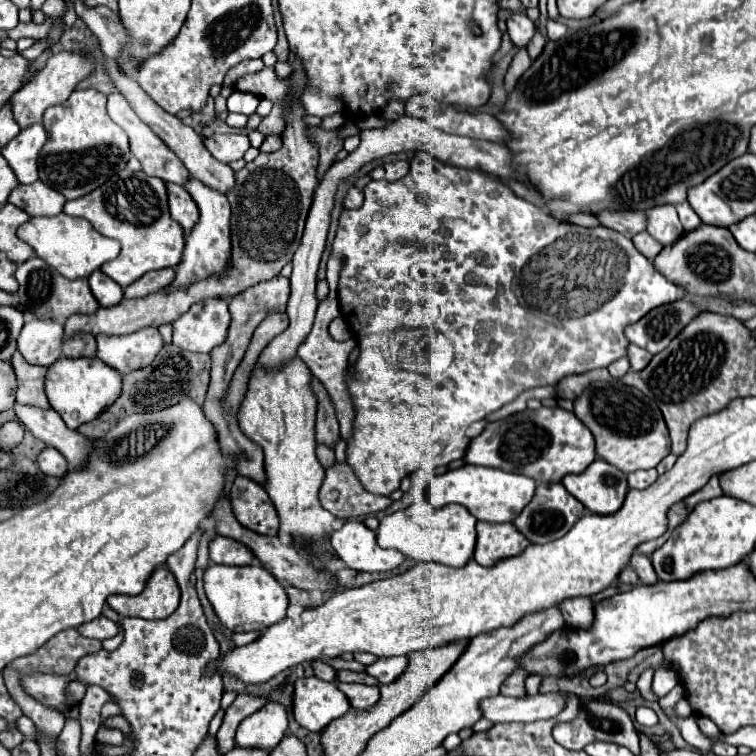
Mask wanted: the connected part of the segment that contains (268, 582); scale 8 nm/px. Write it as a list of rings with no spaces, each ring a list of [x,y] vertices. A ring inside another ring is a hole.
[[[209,565],[203,573],[205,593],[211,601],[219,621],[235,631],[265,631],[267,627],[279,623],[287,611],[287,593],[279,581],[261,565]]]

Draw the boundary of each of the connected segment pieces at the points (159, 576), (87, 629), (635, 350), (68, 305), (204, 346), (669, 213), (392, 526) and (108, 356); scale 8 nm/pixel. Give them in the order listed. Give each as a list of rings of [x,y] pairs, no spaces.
[[[161,565],[149,577],[141,595],[111,595],[107,605],[121,617],[141,617],[141,619],[165,619],[169,617],[181,601],[181,593],[173,573]]]
[[[99,615],[99,619],[93,619],[91,623],[83,623],[83,627],[77,627],[79,633],[83,637],[89,637],[89,639],[111,639],[119,633],[119,625],[113,623],[111,619],[107,619],[105,615]]]
[[[635,345],[627,347],[627,359],[629,359],[633,371],[641,371],[643,367],[647,367],[647,363],[651,361],[651,357],[653,355],[649,351],[643,351],[641,347],[635,347]]]
[[[31,257],[25,263],[21,263],[17,267],[15,273],[17,281],[19,281],[19,291],[15,293],[19,305],[23,307],[25,315],[29,317],[39,317],[39,319],[67,319],[75,313],[95,313],[99,309],[97,299],[93,297],[87,279],[65,279],[63,275],[59,275],[53,267],[49,267],[43,259],[39,257]]]
[[[207,299],[195,303],[187,315],[173,321],[173,343],[185,351],[211,353],[227,339],[231,315],[225,299]]]
[[[661,205],[653,207],[647,213],[647,233],[657,239],[663,247],[675,243],[683,235],[683,227],[679,223],[677,211],[673,205]]]
[[[427,501],[413,503],[403,511],[385,515],[377,529],[377,543],[383,549],[397,549],[415,561],[435,561],[449,567],[463,567],[475,551],[477,519],[463,505],[433,509]]]
[[[143,327],[129,335],[97,335],[95,339],[95,355],[123,375],[149,365],[163,347],[161,333],[155,327]]]

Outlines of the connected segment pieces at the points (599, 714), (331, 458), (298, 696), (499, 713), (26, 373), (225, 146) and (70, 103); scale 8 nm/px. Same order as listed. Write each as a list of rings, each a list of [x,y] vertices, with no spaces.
[[[591,701],[587,705],[581,705],[577,719],[571,721],[571,723],[559,723],[553,729],[553,737],[565,749],[581,751],[587,743],[609,741],[609,743],[617,743],[617,745],[623,745],[623,747],[631,749],[633,755],[639,755],[639,737],[637,737],[637,731],[633,727],[633,721],[629,719],[629,715],[619,705],[607,703],[607,701]]]
[[[317,445],[317,457],[319,457],[319,463],[323,465],[323,469],[329,469],[329,467],[333,467],[333,463],[335,463],[335,455],[333,455],[333,451],[327,447],[323,447],[323,445]]]
[[[317,677],[299,679],[295,683],[293,715],[307,731],[321,733],[333,719],[345,715],[349,709],[351,705],[347,697],[335,683],[327,683]]]
[[[537,693],[525,697],[491,697],[481,703],[483,717],[493,723],[541,721],[559,715],[567,705],[567,693]]]
[[[15,351],[15,355],[11,357],[11,365],[17,377],[17,401],[35,405],[41,409],[49,409],[49,401],[43,389],[47,367],[37,367],[27,363],[23,355],[19,355],[19,351]]]
[[[229,133],[229,135],[211,135],[211,137],[207,137],[205,147],[221,163],[231,163],[231,161],[237,161],[237,159],[243,159],[245,151],[251,145],[249,145],[247,135]]]
[[[77,89],[65,103],[51,107],[45,113],[43,125],[47,127],[49,139],[43,145],[43,151],[39,153],[39,179],[47,183],[51,189],[65,195],[65,199],[79,199],[99,185],[103,185],[111,175],[125,169],[131,153],[129,153],[129,139],[127,133],[111,121],[107,115],[107,95],[97,89]]]

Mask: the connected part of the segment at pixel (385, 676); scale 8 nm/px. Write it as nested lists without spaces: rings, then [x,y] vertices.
[[[379,657],[375,663],[367,665],[365,671],[379,679],[379,683],[393,683],[407,667],[407,657]]]

